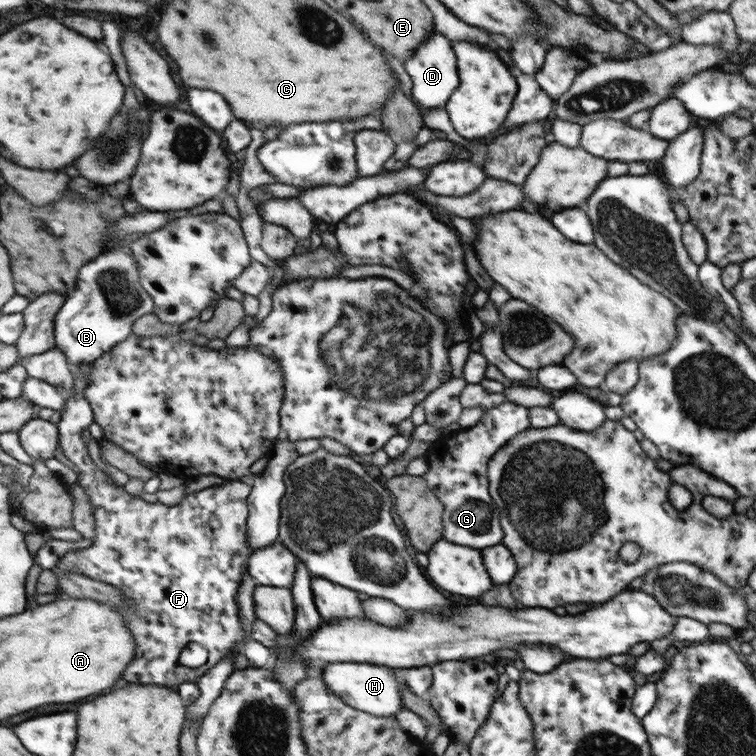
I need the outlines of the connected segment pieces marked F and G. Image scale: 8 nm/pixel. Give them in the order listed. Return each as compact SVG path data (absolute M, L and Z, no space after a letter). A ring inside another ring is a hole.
M75 392L72 398L66 398L66 409L60 413L58 430L61 449L80 471L76 484L89 496L95 520L95 535L94 545L86 548L87 552L76 550L67 553L65 560L57 563L57 569L62 573L81 573L86 577L112 584L125 594L124 606L117 608L126 616L130 624L129 630L136 636L138 646L136 658L124 673L125 680L129 683L154 684L170 689L177 689L181 682L195 684L196 678L207 672L209 667L233 649L241 649L247 638L238 619L236 592L240 588L241 571L245 568L245 562L251 552L247 539L247 499L252 488L249 488L249 481L225 480L219 485L186 494L175 506L145 502L141 498L131 496L122 487L116 486L89 456L81 432L96 424L93 411L91 403L82 396L82 392ZM189 642L195 642L207 650L205 663L196 668L177 663L179 652Z
M505 402L489 408L471 428L453 434L443 433L432 441L423 455L428 469L422 477L437 500L444 504L442 513L443 536L461 546L482 550L502 541L503 529L499 522L500 510L487 492L487 461L510 438L529 427L527 408Z

